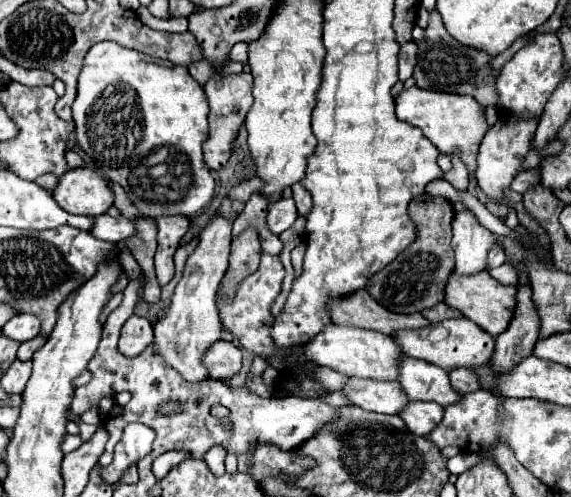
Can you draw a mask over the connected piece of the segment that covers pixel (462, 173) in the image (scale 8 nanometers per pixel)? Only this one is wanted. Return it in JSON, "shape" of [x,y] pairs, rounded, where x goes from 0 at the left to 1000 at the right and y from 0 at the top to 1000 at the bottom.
{"shape":[[[804,304],[790,312],[793,338],[776,350],[776,360],[790,368],[797,380],[816,384],[821,372],[821,346],[814,330],[807,324]]]}

